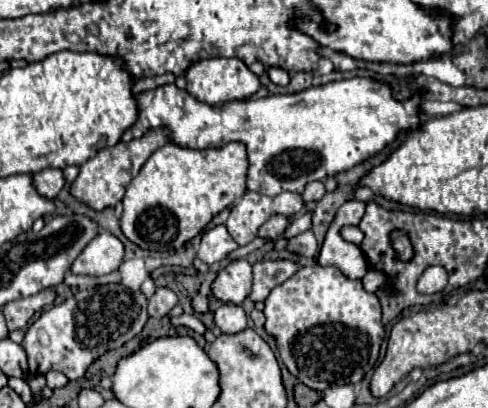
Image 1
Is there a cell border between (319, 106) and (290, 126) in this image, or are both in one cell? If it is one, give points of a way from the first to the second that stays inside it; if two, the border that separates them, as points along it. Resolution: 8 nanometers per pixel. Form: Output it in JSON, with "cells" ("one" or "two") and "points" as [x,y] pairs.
{"cells":"one","points":[[300,113]]}

